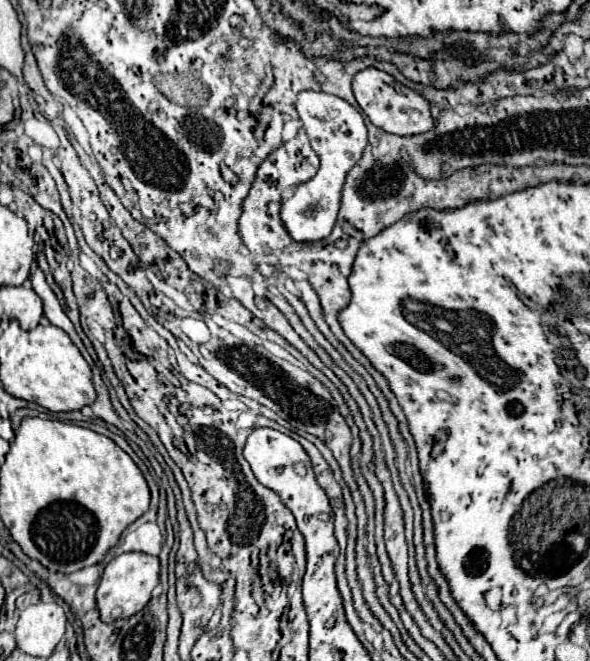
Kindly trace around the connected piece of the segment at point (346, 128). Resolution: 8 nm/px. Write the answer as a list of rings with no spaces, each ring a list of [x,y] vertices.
[[[302,91],[298,93],[296,111],[300,115],[300,121],[304,123],[304,129],[310,137],[312,149],[320,157],[320,169],[318,173],[306,181],[300,183],[290,197],[282,199],[280,205],[280,219],[286,227],[288,235],[298,243],[314,243],[320,239],[326,239],[332,233],[332,227],[338,217],[340,199],[342,199],[342,185],[344,177],[350,171],[350,167],[360,159],[364,147],[366,147],[366,125],[362,115],[348,105],[344,99],[322,93],[322,91]]]

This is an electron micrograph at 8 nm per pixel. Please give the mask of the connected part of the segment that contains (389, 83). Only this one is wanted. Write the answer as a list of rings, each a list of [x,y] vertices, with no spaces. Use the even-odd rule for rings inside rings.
[[[368,67],[368,69],[358,71],[352,79],[352,91],[356,95],[358,105],[368,115],[368,119],[376,127],[380,127],[388,133],[416,135],[422,131],[432,131],[436,127],[436,119],[432,115],[432,105],[418,91],[408,89],[406,85],[398,83],[392,75],[376,69],[376,67]]]

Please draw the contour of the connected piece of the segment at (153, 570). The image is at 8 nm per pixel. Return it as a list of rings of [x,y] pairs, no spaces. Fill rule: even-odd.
[[[134,551],[114,557],[106,565],[98,591],[96,591],[96,605],[100,611],[100,619],[104,623],[114,623],[116,619],[128,619],[134,613],[142,611],[150,601],[152,589],[158,585],[158,575],[160,575],[158,557],[134,553]]]

